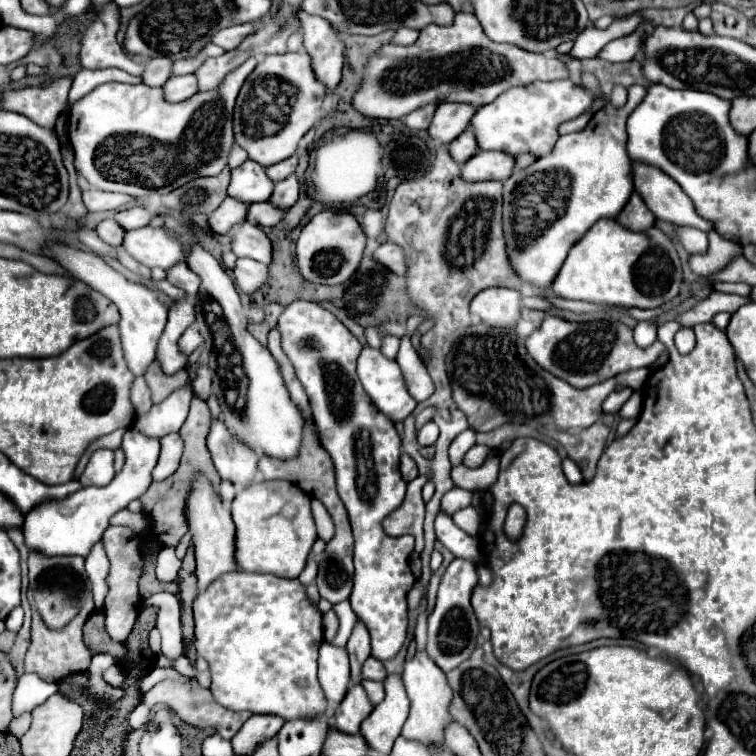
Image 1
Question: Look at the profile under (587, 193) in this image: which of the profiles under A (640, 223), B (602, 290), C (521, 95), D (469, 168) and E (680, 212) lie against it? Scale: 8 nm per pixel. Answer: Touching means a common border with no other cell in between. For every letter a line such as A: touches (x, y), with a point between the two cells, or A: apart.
A: touches (624, 206)
B: touches (574, 244)
C: touches (551, 151)
D: touches (508, 177)
E: touches (631, 177)

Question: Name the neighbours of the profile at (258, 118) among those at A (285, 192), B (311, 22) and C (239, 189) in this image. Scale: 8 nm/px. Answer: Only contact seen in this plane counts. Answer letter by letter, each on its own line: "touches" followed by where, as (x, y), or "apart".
A: apart
B: touches (313, 72)
C: touches (257, 162)

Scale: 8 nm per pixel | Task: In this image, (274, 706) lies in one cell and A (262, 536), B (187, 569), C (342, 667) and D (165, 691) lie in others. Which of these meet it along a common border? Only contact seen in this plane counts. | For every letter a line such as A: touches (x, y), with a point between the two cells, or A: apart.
A: touches (267, 573)
B: touches (193, 615)
C: touches (318, 678)
D: touches (220, 703)

